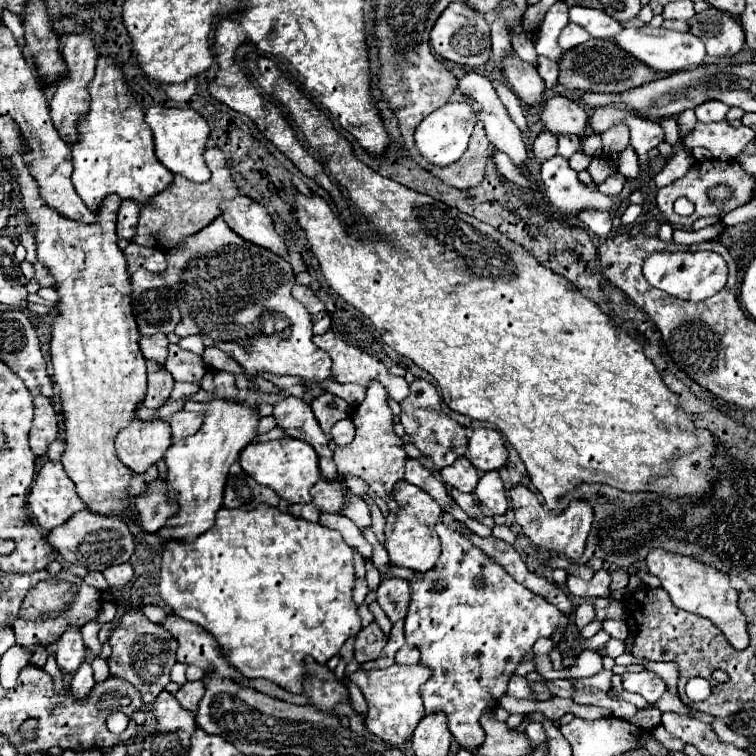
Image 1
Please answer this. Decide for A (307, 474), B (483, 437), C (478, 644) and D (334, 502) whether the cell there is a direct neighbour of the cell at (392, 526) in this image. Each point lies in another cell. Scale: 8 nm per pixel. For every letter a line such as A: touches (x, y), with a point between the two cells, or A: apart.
A: apart
B: apart
C: touches (440, 547)
D: apart

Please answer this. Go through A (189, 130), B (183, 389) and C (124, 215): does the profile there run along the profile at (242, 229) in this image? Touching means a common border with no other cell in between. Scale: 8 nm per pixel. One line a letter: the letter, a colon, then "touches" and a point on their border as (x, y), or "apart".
A: apart
B: apart
C: apart

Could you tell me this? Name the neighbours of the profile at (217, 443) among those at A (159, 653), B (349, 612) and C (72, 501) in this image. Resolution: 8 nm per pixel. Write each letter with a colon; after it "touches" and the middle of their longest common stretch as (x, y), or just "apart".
A: apart
B: touches (198, 534)
C: apart

